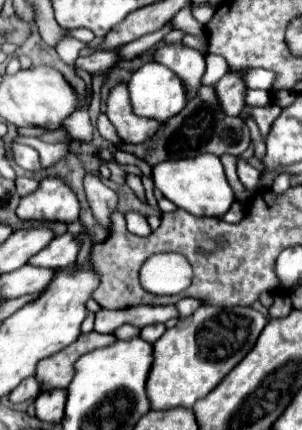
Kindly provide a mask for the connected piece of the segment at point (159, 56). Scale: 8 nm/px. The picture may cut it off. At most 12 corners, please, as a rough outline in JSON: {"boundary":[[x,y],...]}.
{"boundary":[[182,42],[162,44],[154,60],[186,82],[190,98],[200,88],[204,56]]}

